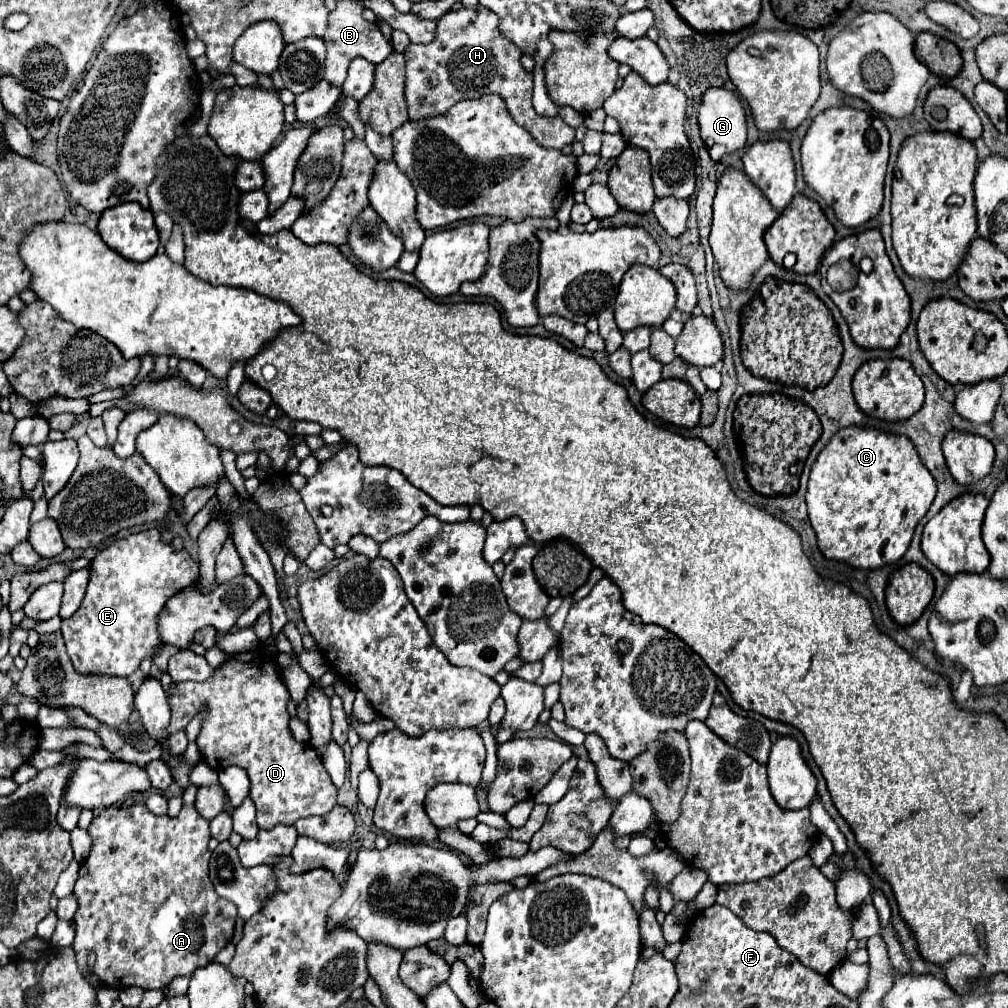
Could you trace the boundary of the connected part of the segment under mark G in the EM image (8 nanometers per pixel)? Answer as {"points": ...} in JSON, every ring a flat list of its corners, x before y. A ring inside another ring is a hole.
{"points":[[709,88,701,100,699,128,701,128,701,138,713,162,721,162,723,156,741,150,747,142,747,124,745,124,745,110,737,94,725,88]]}

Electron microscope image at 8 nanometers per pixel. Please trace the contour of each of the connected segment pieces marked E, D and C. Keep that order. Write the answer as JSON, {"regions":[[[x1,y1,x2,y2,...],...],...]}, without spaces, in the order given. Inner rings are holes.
{"regions":[[[147,530,131,534,125,540,111,542,95,556,89,570,91,580,83,604,71,618,65,618,61,624,67,654,79,674,109,674,127,678,139,668,141,658,153,656,153,650,157,646,163,646,157,634,157,614,165,606,167,598,197,582,197,562,191,560,185,550,175,552,169,544,163,544,157,530]],[[259,642,257,648,249,652,231,654,223,666,219,666,213,676,205,682,175,682,165,692,171,706,171,722,167,726,169,734,175,734,177,730,185,730,185,726,191,722,191,718,197,714,199,706,207,704,211,708,209,718,203,722,201,732,197,736,197,746,201,752,201,758,205,764,209,764,213,770,223,770,227,766,241,766,249,780,251,780,251,800,257,806,257,824,259,828,273,828,275,824,287,824,293,826,299,818,313,816,313,814,327,814,335,802,337,802,337,788,331,782,327,770,323,768,323,762,313,750,313,746,297,742,289,734,289,712,287,704,291,700,289,690,283,680,281,666,277,664,277,656,269,652,265,642]],[[857,426,839,430,817,456,809,476,807,514,817,536,817,546,827,560,845,562,861,570,895,564,907,552,915,526,933,504,935,490,933,476,921,464,915,446,905,436]]]}

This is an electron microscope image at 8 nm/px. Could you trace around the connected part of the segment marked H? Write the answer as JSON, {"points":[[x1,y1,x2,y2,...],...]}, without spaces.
{"points":[[485,6,477,8,461,8,459,12,447,12,437,20,437,34,431,44,409,44,405,54,405,98,407,98,407,110,409,110,409,120,425,120,425,118,435,118,439,114,445,114,455,102,469,100,469,98,479,98,481,94,501,94,505,100,509,114,513,120,531,132,531,136,541,144,543,148,555,148,561,150,565,144,573,144,575,140,575,128,565,124,559,116,539,116,531,104,533,96,533,74,527,72,521,66,521,50,513,46,507,38,501,36,499,28,499,18]]}

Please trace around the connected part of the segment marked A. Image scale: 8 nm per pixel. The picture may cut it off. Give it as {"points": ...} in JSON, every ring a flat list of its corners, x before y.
{"points":[[197,786,183,790,183,808,175,818,155,816,147,806,137,804,109,806,103,808,89,826,93,844,89,856,81,862,73,890,79,902,73,918,77,926,73,950,83,974,87,970,87,952,95,952,97,960,93,964,93,972,107,988,165,988,175,976,191,976,195,968,213,962,217,952,233,936,237,906,221,898,209,880,209,820,197,814,193,806,195,794]]}

